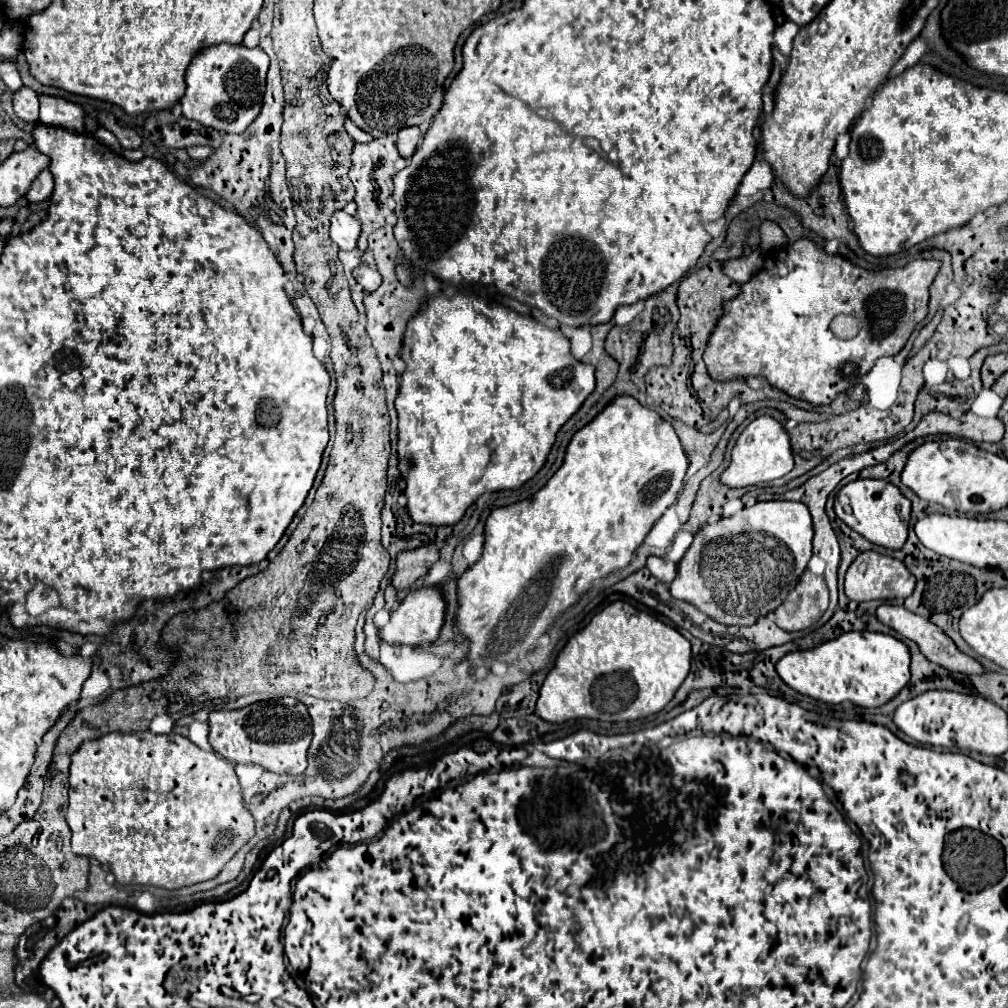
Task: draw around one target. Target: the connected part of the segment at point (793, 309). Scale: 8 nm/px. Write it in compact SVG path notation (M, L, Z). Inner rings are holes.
M802 237L794 245L780 249L780 253L768 253L764 267L748 283L740 285L740 295L724 303L724 315L720 315L704 351L708 373L716 381L764 375L772 387L782 389L790 397L812 405L828 405L838 393L854 387L874 367L876 359L896 355L904 347L914 331L914 313L916 325L928 315L928 289L938 271L940 261L936 259L916 259L896 271L868 271L842 255L828 255L822 245ZM838 309L860 321L860 331L854 339L842 341L830 331Z

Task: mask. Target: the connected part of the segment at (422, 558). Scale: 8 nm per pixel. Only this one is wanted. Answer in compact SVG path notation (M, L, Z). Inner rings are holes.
M422 545L418 549L410 549L410 551L402 551L396 559L398 571L392 579L392 585L396 589L406 589L410 587L414 581L418 581L422 575L426 575L432 567L434 561L440 559L440 549L436 545Z

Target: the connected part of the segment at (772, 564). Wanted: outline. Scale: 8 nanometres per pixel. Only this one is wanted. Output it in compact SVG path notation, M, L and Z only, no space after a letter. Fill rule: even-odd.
M764 501L744 507L732 517L704 525L678 563L678 575L670 583L670 593L676 599L696 605L722 625L752 625L758 617L778 609L788 591L796 585L812 557L812 515L804 503L794 501Z

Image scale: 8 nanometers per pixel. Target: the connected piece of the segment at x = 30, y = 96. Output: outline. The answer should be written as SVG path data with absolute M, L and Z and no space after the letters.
M22 87L12 97L14 113L28 123L38 123L38 95L30 87Z

